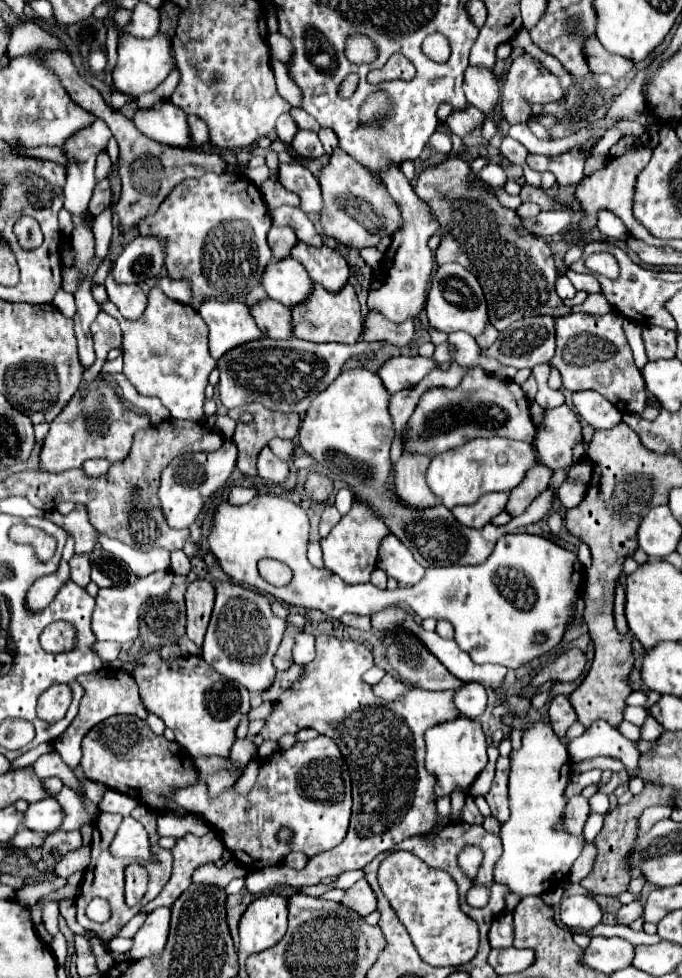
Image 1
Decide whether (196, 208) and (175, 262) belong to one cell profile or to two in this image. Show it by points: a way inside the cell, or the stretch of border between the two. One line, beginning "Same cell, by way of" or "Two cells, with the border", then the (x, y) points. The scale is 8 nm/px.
Same cell, by way of (185, 236)

